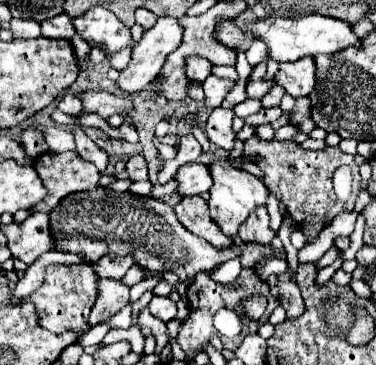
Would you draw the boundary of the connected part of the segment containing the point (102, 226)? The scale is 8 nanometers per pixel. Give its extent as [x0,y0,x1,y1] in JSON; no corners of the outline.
[50,187,286,285]

